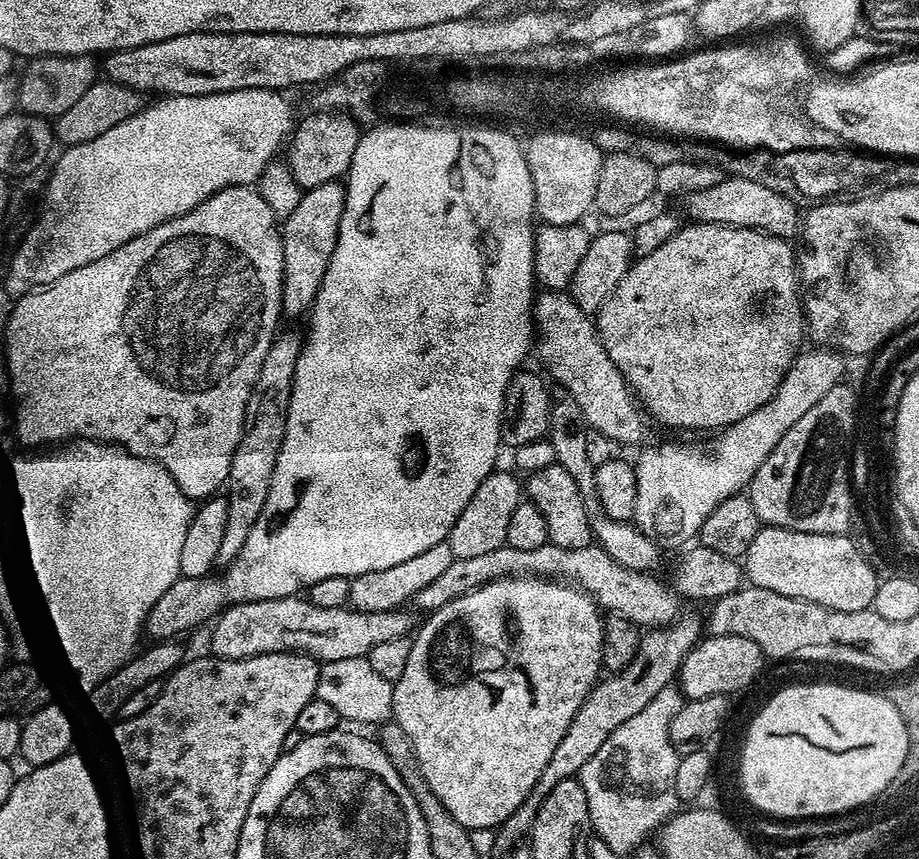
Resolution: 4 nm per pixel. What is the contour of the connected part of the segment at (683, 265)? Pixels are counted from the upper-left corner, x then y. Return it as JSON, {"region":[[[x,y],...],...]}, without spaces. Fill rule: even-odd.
{"region":[[[692,222],[681,227],[679,232],[670,238],[670,242],[662,242],[654,254],[640,256],[632,267],[618,282],[616,289],[606,298],[598,313],[598,331],[604,341],[608,353],[617,366],[628,377],[633,389],[647,411],[680,428],[716,428],[723,430],[728,425],[746,418],[746,414],[754,414],[760,406],[770,402],[770,398],[778,390],[785,374],[796,361],[802,351],[804,336],[806,340],[806,321],[804,319],[804,301],[802,285],[798,271],[798,256],[791,248],[789,241],[782,237],[772,236],[758,228],[736,228],[732,224],[705,224]]]}

